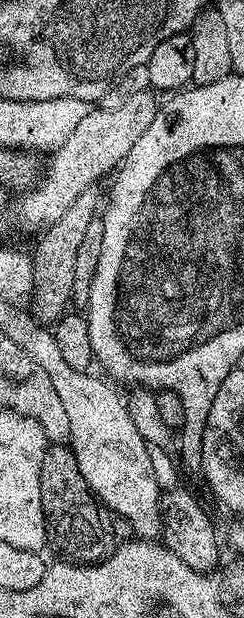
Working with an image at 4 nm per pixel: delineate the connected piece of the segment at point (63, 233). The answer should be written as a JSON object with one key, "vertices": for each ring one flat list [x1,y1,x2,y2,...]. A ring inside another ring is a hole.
{"vertices":[[93,188,82,192,82,196,78,196,78,200,70,204,70,208,66,208,66,213,43,231,44,247,34,254,36,271,30,306,35,317,44,324,55,324,69,309,74,288,74,260,78,257,78,247,82,245,86,228,90,228,90,224,97,221,98,211,102,206,102,194,100,198,98,191,99,189]]}

